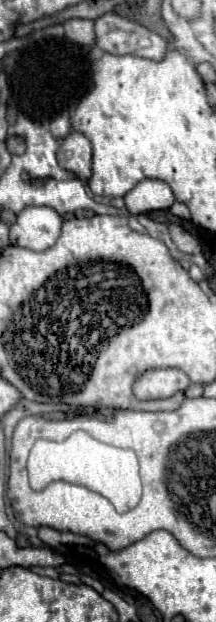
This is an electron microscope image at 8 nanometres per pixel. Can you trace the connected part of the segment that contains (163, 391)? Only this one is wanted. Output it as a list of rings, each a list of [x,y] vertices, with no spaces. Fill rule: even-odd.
[[[157,368],[157,370],[147,370],[143,372],[133,386],[133,392],[141,400],[149,398],[159,398],[159,396],[169,396],[177,390],[183,390],[181,384],[177,384],[177,378],[185,378],[185,374],[177,368]]]

